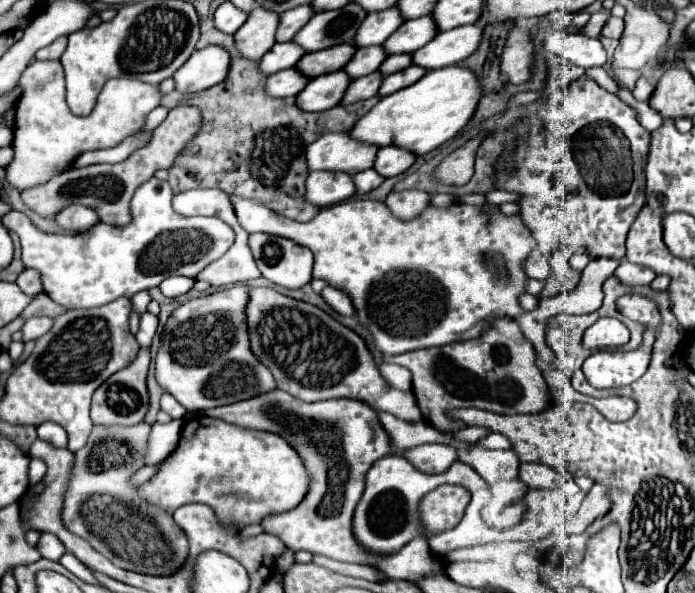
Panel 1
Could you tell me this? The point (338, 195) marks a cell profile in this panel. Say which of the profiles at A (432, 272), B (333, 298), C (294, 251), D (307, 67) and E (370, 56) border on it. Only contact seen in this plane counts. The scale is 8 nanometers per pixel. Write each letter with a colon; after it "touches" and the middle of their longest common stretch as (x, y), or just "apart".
A: touches (336, 202)
B: apart
C: apart
D: apart
E: apart

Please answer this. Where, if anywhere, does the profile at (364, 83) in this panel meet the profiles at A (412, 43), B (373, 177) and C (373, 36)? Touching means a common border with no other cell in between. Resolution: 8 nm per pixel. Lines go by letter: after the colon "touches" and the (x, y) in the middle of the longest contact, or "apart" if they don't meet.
A: apart
B: apart
C: apart

